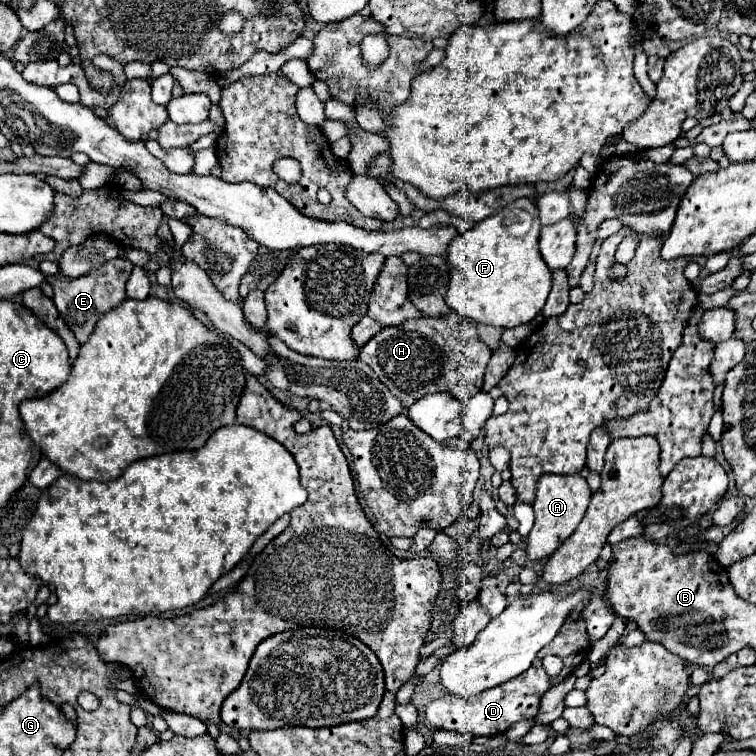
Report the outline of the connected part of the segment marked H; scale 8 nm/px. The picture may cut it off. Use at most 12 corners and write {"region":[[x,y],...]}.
{"region":[[476,323],[384,327],[360,361],[404,407],[482,389],[492,351]]}

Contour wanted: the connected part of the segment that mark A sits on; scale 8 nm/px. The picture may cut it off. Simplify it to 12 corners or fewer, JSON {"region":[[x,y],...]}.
{"region":[[542,475],[528,557],[550,557],[582,521],[582,475]]}

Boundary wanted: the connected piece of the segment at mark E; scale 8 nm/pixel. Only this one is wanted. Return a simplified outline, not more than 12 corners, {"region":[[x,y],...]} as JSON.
{"region":[[128,259],[78,279],[48,279],[54,303],[86,343],[96,321],[126,299]]}

